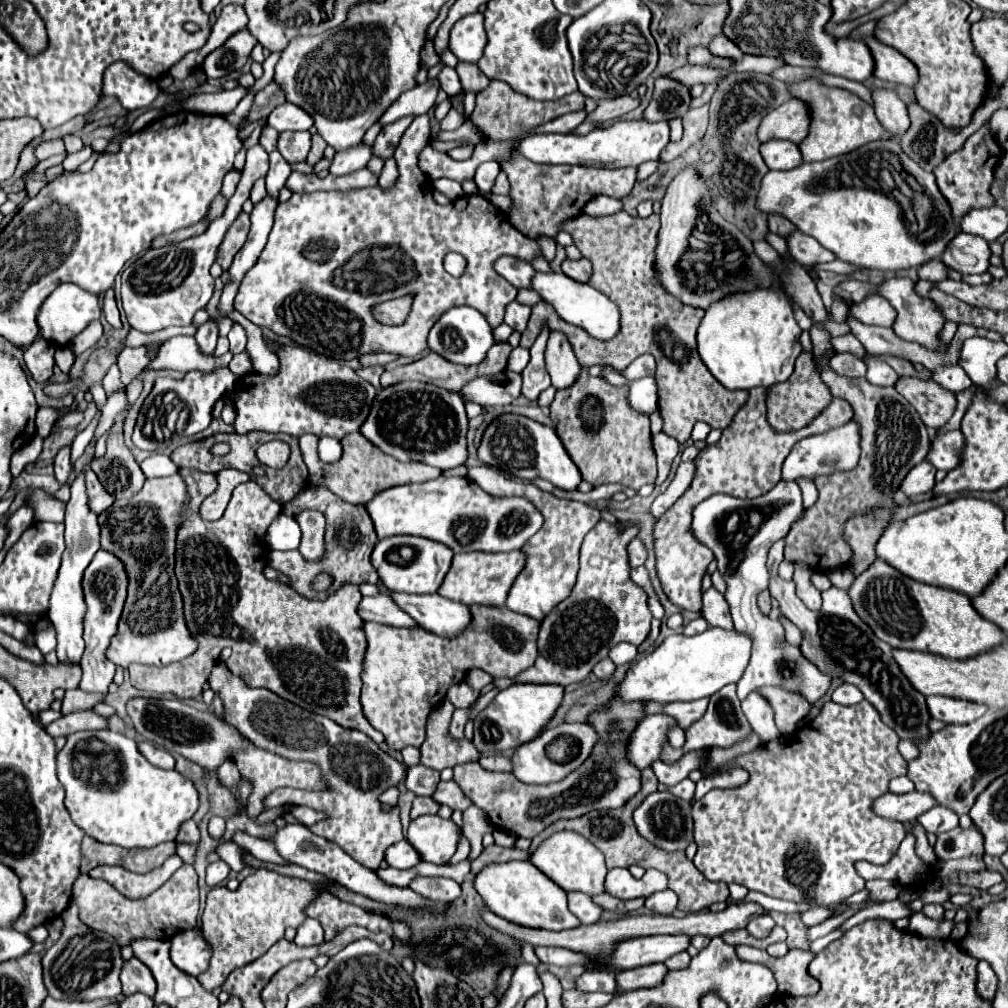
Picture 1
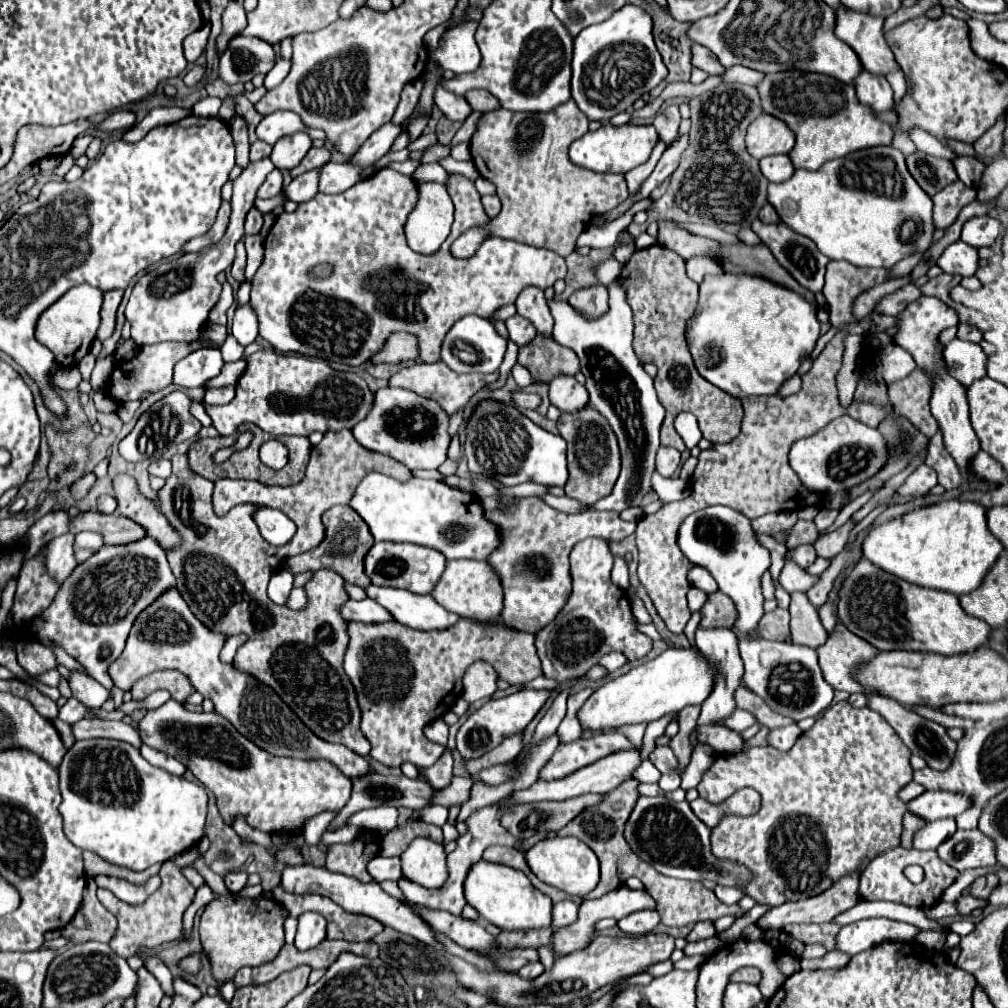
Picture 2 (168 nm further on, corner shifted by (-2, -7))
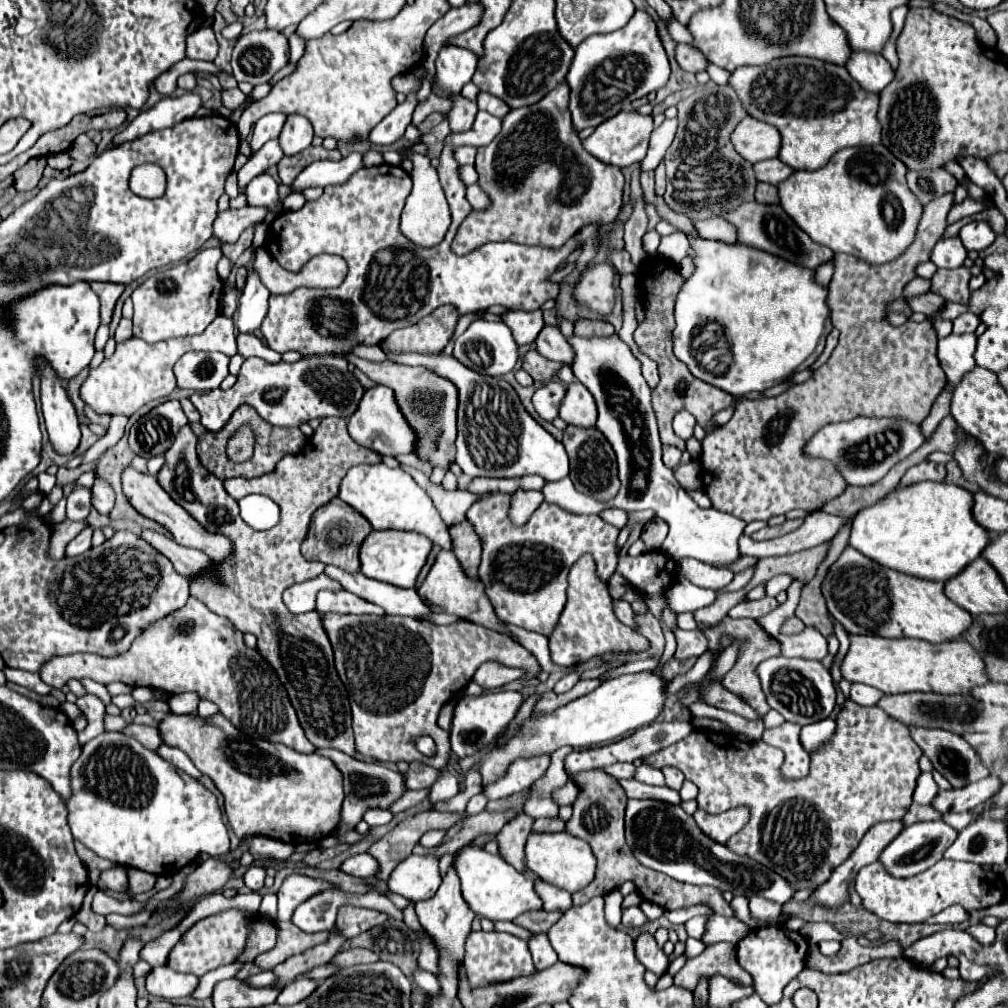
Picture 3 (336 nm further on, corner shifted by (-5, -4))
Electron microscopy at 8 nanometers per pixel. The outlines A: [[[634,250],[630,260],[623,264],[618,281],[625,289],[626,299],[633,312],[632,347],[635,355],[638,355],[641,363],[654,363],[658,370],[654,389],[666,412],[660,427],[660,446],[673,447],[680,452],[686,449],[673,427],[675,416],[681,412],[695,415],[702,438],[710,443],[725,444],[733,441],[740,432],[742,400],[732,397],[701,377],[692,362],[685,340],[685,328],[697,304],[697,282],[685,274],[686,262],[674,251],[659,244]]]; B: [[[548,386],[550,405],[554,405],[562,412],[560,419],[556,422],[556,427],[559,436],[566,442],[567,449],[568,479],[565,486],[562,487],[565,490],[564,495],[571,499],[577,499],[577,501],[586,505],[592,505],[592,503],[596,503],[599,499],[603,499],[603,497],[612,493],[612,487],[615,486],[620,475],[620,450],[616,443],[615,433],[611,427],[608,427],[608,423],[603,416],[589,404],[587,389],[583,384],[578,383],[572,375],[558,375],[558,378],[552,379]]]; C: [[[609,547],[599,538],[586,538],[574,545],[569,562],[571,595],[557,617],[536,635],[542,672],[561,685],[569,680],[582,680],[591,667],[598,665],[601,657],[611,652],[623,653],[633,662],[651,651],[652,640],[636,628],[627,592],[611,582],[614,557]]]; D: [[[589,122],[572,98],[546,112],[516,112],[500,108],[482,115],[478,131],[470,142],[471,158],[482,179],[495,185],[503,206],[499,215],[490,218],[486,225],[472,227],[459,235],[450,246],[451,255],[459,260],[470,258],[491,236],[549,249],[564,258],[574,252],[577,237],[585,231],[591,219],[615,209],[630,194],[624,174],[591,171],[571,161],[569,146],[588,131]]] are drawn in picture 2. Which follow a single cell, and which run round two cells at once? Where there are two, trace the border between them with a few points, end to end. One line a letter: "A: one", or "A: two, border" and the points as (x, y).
A: one
B: two, border (588, 403), (576, 413), (562, 414)
C: one
D: one

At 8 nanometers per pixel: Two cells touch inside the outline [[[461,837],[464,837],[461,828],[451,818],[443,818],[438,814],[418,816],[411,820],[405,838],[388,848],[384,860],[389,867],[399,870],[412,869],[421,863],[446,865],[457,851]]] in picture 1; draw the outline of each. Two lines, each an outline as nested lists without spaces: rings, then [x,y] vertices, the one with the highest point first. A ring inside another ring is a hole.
[[[422,815],[414,818],[405,833],[405,839],[416,847],[424,863],[446,865],[464,837],[462,830],[451,818]]]
[[[405,838],[398,844],[393,844],[392,847],[388,848],[384,860],[389,867],[398,868],[399,870],[412,869],[418,864],[424,863],[416,847],[413,847]]]

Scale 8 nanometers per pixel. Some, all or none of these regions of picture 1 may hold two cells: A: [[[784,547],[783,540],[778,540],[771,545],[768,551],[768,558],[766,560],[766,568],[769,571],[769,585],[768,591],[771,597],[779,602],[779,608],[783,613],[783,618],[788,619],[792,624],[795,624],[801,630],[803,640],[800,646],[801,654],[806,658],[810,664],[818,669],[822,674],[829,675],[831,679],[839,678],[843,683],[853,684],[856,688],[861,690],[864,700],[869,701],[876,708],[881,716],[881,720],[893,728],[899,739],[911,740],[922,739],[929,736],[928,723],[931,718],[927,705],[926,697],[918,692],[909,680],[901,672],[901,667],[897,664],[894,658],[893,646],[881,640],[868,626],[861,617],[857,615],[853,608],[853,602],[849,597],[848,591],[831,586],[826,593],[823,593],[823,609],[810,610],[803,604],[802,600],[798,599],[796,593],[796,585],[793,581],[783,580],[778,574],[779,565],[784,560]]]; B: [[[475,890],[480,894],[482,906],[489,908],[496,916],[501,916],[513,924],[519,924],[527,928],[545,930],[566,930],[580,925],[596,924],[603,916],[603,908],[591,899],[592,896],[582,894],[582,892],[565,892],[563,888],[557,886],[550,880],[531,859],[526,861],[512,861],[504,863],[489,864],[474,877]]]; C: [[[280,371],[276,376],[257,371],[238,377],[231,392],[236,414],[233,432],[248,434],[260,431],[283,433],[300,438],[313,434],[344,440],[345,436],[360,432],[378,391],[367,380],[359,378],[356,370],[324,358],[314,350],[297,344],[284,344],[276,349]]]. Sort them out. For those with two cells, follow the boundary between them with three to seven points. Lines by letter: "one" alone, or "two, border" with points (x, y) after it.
A: one
B: two, border (568, 893), (566, 895), (567, 907), (580, 924)
C: one

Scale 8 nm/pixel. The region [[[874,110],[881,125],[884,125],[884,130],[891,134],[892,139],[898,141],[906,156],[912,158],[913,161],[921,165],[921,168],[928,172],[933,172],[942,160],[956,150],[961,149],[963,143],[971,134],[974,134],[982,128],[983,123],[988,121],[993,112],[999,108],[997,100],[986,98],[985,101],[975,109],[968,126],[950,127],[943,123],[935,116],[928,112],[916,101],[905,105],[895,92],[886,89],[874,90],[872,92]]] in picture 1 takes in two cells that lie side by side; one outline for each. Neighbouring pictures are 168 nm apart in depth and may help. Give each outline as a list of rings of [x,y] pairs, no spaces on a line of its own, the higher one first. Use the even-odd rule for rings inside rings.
[[[891,89],[874,90],[872,99],[875,114],[881,125],[884,125],[884,130],[891,134],[893,140],[901,141],[911,124],[908,105]]]
[[[986,98],[985,101],[975,109],[968,126],[950,127],[943,123],[935,116],[935,114],[928,112],[916,101],[911,102],[908,105],[909,118],[911,124],[909,130],[905,132],[904,137],[901,137],[899,141],[903,152],[906,156],[912,158],[913,161],[921,165],[921,168],[926,169],[928,172],[933,172],[938,164],[941,164],[942,160],[956,150],[961,149],[963,143],[971,134],[974,134],[982,128],[983,123],[988,121],[993,112],[999,108],[999,102],[997,100]]]

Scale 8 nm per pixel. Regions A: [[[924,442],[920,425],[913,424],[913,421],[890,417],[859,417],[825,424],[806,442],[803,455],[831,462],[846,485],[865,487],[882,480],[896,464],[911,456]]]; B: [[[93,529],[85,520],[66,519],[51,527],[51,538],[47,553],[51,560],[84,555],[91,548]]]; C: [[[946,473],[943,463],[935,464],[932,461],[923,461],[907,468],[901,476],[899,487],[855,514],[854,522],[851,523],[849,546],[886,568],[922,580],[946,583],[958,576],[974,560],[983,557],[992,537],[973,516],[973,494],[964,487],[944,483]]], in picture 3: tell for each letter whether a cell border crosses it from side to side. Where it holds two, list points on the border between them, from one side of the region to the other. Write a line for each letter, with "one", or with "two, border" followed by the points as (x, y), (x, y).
A: one
B: two, border (87, 527), (84, 527), (65, 546), (65, 556)
C: two, border (942, 481), (924, 480), (910, 485), (899, 486)

